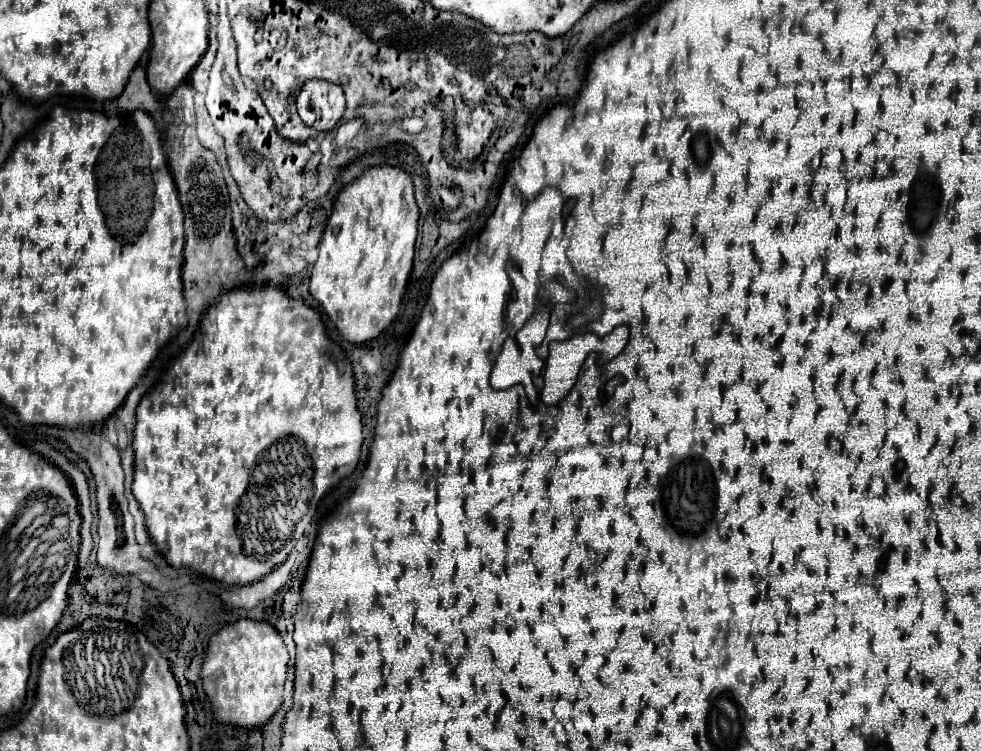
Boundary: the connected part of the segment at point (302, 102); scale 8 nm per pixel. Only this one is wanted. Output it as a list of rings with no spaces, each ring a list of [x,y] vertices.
[[[312,80],[302,86],[296,108],[306,126],[316,128],[318,132],[330,132],[344,114],[344,92],[338,84]]]

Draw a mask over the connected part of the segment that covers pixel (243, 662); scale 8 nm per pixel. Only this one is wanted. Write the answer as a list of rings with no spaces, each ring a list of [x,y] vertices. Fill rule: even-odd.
[[[238,620],[216,632],[202,664],[204,692],[212,704],[212,718],[240,728],[260,728],[284,702],[288,650],[278,630],[266,621]]]

